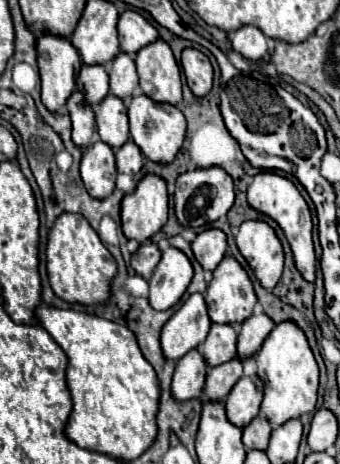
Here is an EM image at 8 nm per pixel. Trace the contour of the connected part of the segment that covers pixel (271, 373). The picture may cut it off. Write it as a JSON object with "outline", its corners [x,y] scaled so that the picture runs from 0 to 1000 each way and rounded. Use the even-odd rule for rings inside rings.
{"outline":[[[832,694],[803,707],[791,728],[774,737],[768,754],[750,763],[750,780],[762,793],[756,810],[774,823],[774,849],[779,849],[768,892],[797,914],[826,918],[844,905],[921,888],[938,836],[938,793],[897,720],[862,694]]]}

